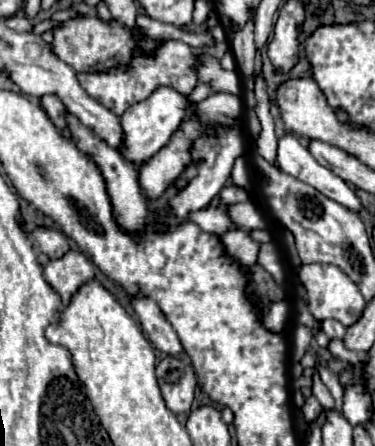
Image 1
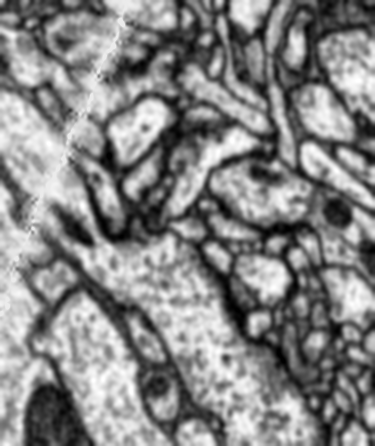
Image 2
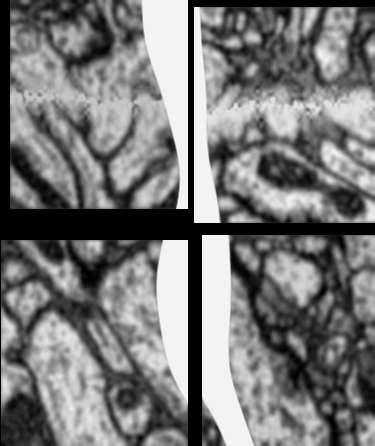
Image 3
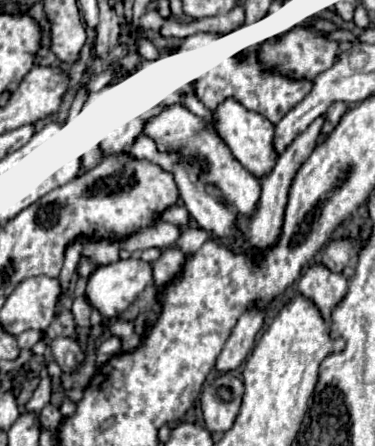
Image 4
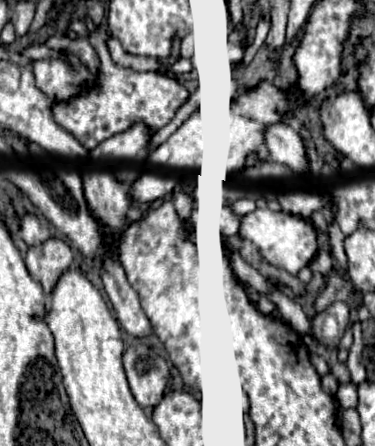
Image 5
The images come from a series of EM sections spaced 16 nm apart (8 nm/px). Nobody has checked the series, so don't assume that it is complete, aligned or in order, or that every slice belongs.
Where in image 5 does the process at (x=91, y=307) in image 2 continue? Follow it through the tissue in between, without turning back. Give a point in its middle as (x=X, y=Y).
(x=88, y=348)

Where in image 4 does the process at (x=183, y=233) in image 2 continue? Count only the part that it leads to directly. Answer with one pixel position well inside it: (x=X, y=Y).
(x=191, y=238)

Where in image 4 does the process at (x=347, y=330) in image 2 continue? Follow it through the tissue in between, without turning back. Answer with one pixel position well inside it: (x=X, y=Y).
(x=29, y=340)

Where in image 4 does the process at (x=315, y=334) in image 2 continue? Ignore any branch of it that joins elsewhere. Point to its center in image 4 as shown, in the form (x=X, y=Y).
(x=64, y=346)

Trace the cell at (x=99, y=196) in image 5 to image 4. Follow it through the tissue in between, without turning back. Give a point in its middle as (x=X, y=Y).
(x=266, y=225)

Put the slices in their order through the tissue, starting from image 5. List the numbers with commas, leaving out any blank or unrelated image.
5, 3, 4, 1, 2

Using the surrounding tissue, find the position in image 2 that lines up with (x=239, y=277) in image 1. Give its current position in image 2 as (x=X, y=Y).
(x=217, y=287)

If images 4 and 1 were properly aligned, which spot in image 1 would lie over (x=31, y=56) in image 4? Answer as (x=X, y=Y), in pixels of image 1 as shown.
(x=318, y=69)

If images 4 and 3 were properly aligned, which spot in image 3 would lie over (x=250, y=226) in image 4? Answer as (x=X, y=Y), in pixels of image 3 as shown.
(x=116, y=203)

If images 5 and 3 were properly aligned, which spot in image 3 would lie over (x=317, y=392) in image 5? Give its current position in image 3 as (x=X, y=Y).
(x=313, y=417)

